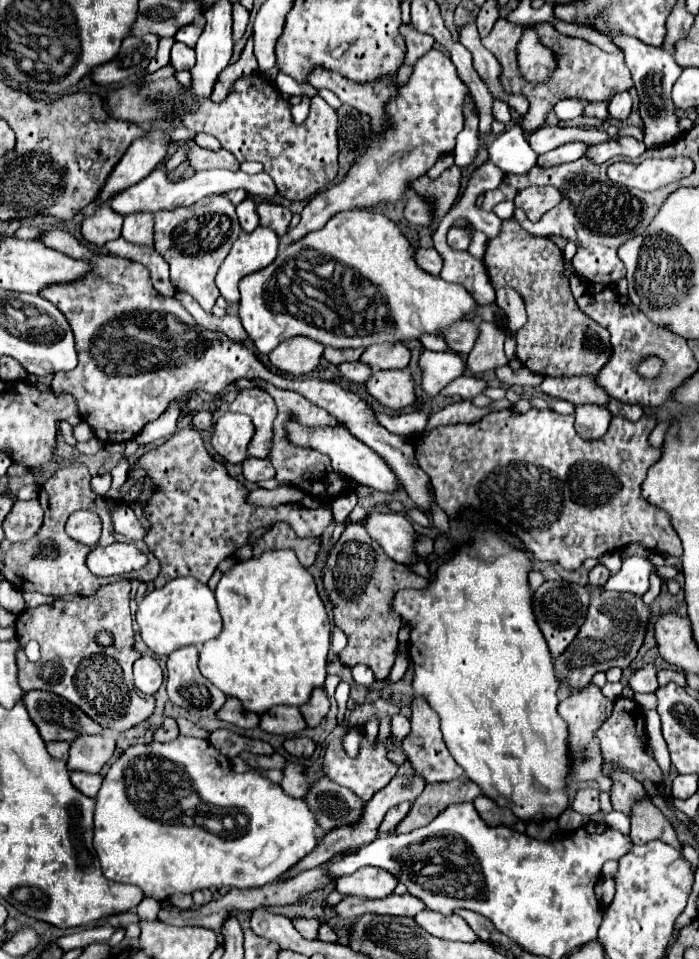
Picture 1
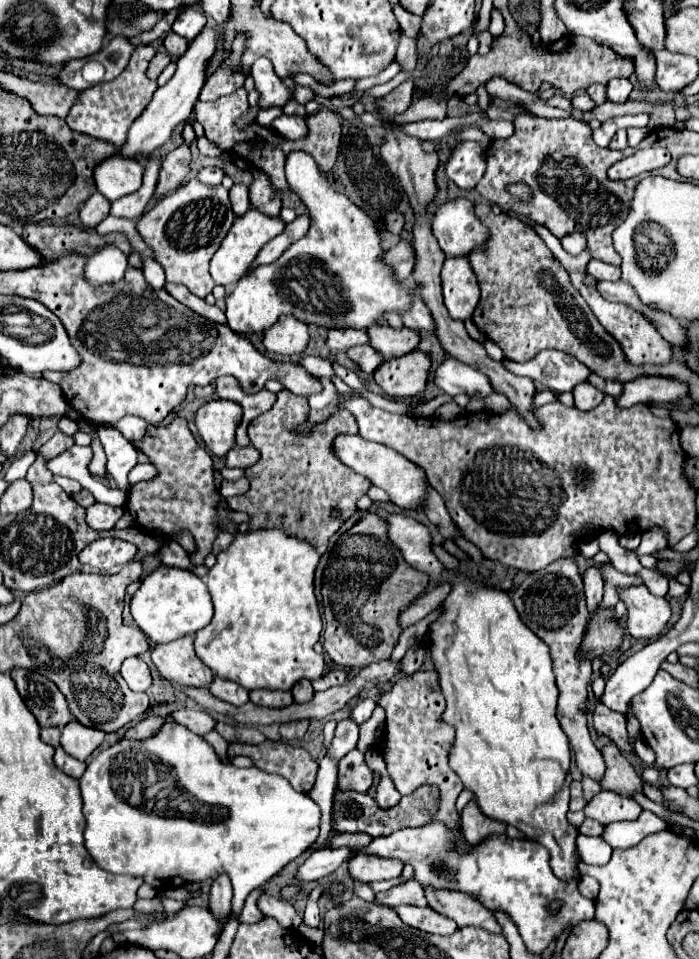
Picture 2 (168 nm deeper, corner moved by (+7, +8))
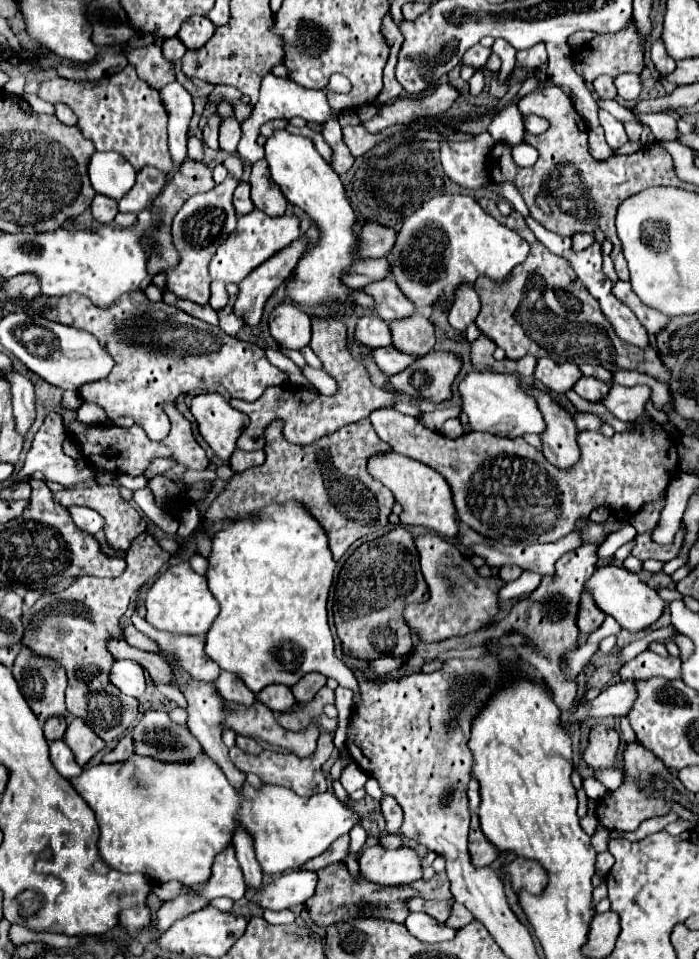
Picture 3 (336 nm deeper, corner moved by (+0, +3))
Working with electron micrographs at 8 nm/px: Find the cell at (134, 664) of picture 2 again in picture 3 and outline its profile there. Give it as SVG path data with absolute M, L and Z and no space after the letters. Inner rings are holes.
M114 661L110 669L110 683L124 695L138 699L146 689L144 669L136 665L136 661Z

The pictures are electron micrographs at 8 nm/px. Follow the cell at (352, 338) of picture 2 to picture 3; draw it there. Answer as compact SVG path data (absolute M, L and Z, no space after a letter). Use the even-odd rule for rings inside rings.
M368 315L368 317L360 317L358 325L356 325L356 341L362 345L368 345L372 349L376 347L386 347L392 343L390 337L390 327L384 319Z

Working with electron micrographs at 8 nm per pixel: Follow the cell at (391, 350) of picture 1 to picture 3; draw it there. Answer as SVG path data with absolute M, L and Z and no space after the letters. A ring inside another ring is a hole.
M414 313L404 319L396 319L390 323L392 329L392 345L404 353L412 355L426 355L434 347L434 331L430 319L422 319L422 315Z

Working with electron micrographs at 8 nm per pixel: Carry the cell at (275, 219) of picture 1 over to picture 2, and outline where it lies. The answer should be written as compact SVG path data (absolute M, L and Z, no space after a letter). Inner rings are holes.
M251 168L251 174L253 174L253 184L249 186L249 200L251 200L251 206L271 218L277 218L279 212L281 212L281 198L279 194L271 188L269 184L269 178L257 170L257 168Z

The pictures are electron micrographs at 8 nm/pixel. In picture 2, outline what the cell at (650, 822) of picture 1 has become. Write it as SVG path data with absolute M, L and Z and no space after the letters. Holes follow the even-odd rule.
M609 744L601 752L603 752L605 764L607 764L607 772L601 780L603 790L613 790L627 798L633 798L635 792L643 792L641 776L633 770L629 760L619 752L617 746Z

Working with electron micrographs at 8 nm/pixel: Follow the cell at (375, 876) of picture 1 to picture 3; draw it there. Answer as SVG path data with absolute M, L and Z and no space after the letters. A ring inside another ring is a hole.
M372 845L362 851L360 855L360 873L368 881L376 881L380 885L404 885L404 883L414 883L422 879L422 859L418 853L410 847L400 847L400 849L384 849L382 845Z

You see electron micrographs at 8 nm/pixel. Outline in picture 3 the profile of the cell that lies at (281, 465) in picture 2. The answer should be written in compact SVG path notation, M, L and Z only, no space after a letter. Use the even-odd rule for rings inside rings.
M370 419L340 427L338 431L324 435L320 441L310 443L308 447L296 447L292 443L288 443L282 433L280 433L280 421L274 421L268 429L266 429L266 461L260 467L250 467L242 473L236 473L226 487L218 493L218 497L212 501L212 505L208 507L208 519L210 521L222 521L222 519L236 519L236 517L248 517L250 511L260 509L264 505L270 503L284 503L284 501L300 501L302 505L306 505L310 509L310 513L320 521L320 525L326 529L328 537L330 537L330 549L334 553L334 559L338 561L348 547L360 539L366 537L374 531L380 531L384 527L388 527L388 517L392 513L392 505L396 503L394 495L390 489L386 489L380 481L376 481L366 465L368 459L372 455L380 455L380 453L390 453L392 447L384 441L380 441L380 437L376 435Z

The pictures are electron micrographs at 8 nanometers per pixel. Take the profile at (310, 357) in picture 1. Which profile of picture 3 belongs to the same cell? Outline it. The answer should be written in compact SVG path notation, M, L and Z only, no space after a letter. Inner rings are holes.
M280 303L270 313L270 333L278 345L300 351L310 343L310 315L292 303Z

